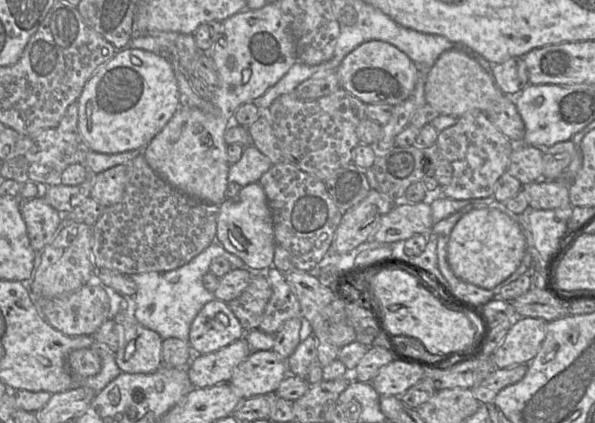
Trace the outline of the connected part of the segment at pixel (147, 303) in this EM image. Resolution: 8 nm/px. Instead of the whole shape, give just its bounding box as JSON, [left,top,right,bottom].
[129,241,246,342]

